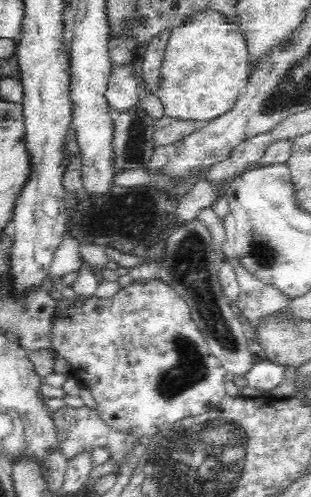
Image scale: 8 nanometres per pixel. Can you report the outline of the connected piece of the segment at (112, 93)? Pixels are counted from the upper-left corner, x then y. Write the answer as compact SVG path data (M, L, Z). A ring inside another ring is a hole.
M135 63L113 66L104 93L108 106L118 114L136 107L139 80L133 74Z

